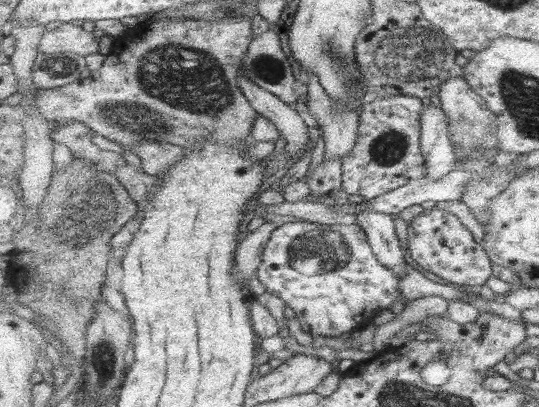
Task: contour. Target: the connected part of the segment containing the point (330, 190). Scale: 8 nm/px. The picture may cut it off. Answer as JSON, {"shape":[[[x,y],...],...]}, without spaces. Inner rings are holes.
{"shape":[[[343,157],[322,161],[309,178],[312,199],[341,197],[343,192]]]}

